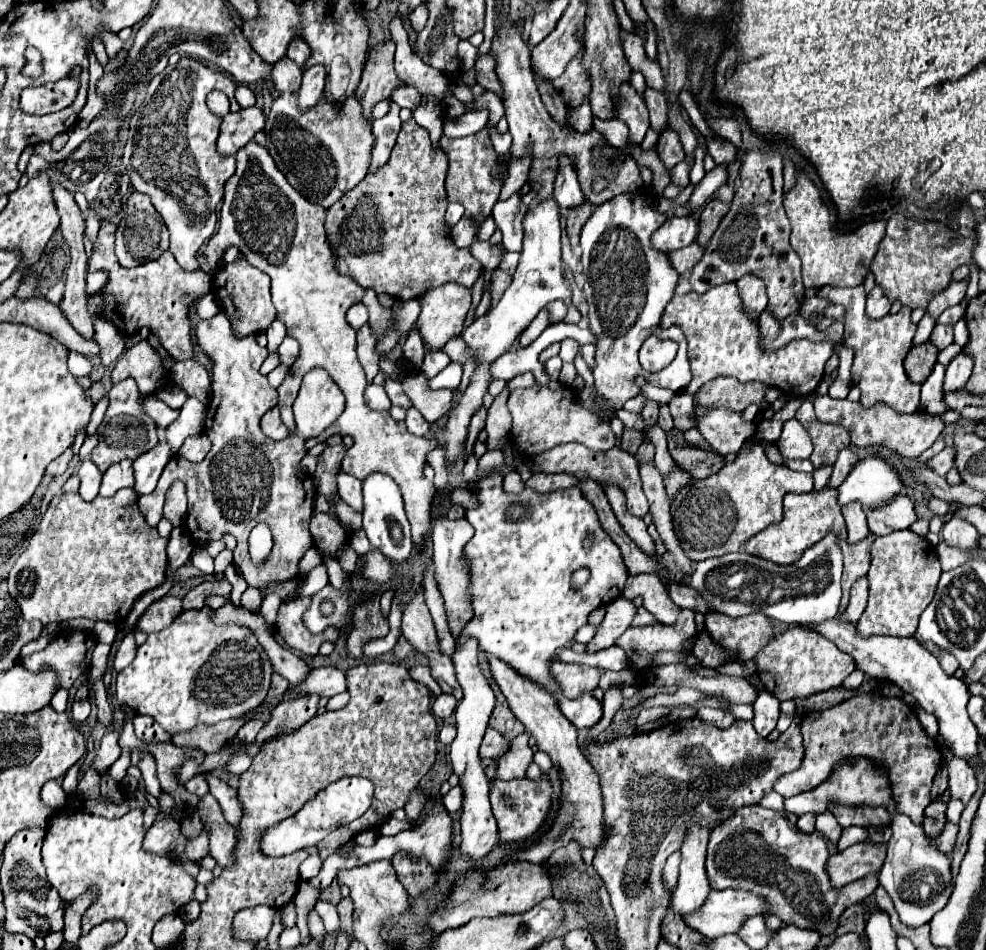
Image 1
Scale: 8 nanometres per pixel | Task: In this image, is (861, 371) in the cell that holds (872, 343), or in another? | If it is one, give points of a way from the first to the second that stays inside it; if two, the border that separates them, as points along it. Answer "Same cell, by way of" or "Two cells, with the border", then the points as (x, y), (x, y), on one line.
Same cell, by way of (861, 357)

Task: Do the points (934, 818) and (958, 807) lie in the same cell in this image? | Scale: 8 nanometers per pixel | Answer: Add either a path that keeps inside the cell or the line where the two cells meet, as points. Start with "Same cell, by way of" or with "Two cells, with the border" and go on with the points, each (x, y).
Two cells, with the border (949, 822), (946, 817), (946, 811), (947, 805), (952, 798)

